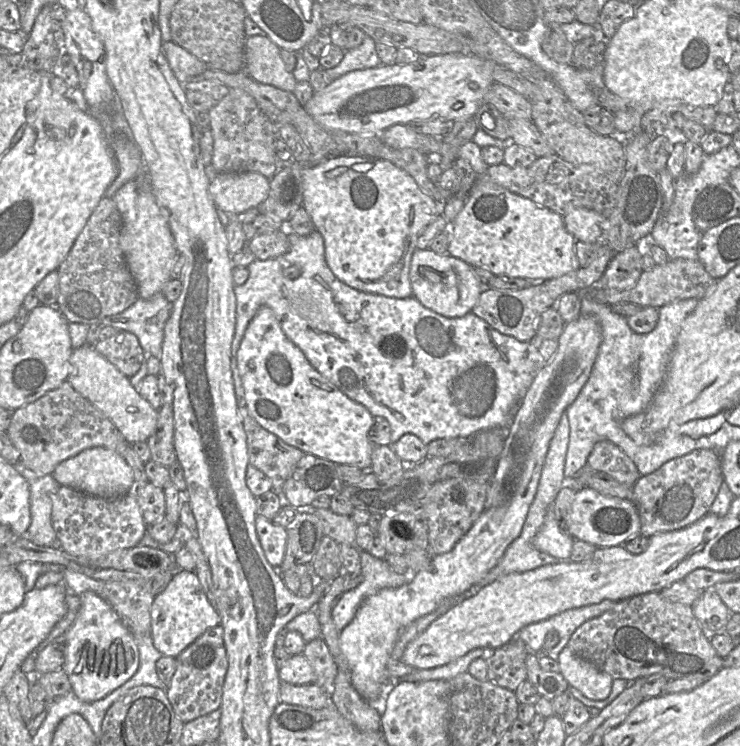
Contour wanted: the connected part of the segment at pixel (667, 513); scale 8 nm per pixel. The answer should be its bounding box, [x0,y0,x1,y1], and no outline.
[632,449,723,538]

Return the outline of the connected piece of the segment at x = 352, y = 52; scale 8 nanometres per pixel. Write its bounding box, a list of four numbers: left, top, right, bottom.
[323,35,381,84]

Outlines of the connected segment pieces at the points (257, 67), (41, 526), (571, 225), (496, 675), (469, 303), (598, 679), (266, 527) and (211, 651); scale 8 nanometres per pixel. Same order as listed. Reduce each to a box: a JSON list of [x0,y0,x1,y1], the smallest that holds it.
[[245,35,298,92],[13,463,61,548],[563,208,605,243],[487,638,530,692],[410,249,483,318],[558,646,613,700],[256,515,287,568],[166,625,227,723]]

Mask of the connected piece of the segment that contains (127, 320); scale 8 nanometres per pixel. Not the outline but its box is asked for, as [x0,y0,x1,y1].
[100,292,173,361]

